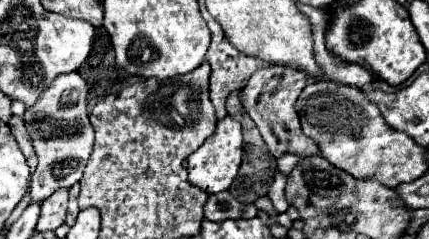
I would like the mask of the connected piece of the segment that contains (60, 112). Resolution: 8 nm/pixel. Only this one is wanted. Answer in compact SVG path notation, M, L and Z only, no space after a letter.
M68 73L56 77L56 81L42 93L42 99L30 109L26 109L26 129L30 133L30 139L34 143L36 155L38 155L38 167L36 173L32 175L32 185L30 185L30 197L32 201L44 201L50 193L54 193L60 187L72 187L82 179L84 167L90 159L92 147L94 147L94 129L90 125L90 113L86 109L88 103L88 83L80 73Z

